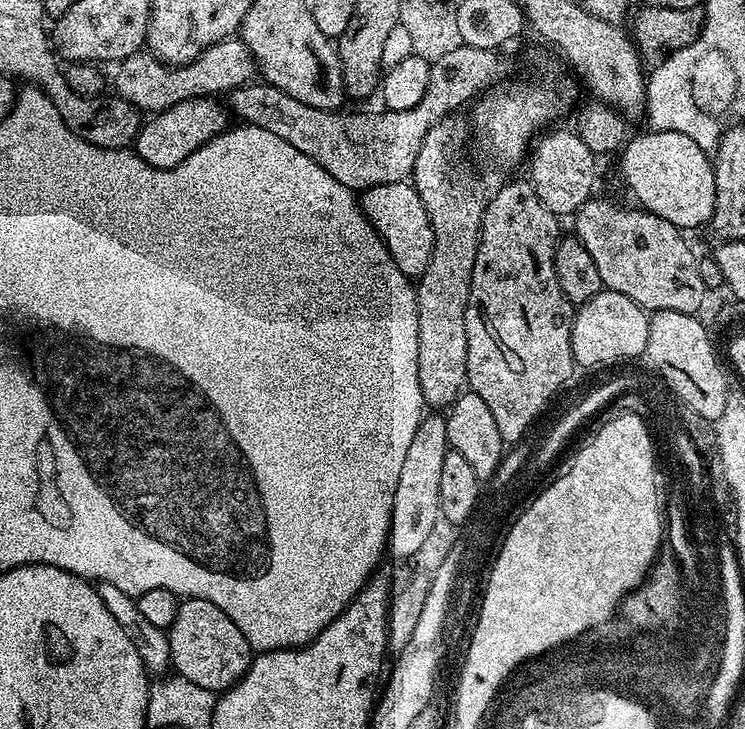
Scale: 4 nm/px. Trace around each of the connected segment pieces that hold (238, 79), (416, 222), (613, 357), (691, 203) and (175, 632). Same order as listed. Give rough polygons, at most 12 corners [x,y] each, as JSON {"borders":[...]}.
{"borders":[[[239,38],[189,64],[141,50],[119,61],[115,95],[144,114],[212,98],[257,71]],[[411,183],[359,193],[398,270],[418,278],[434,230]],[[601,290],[575,309],[582,367],[646,353],[649,313]],[[644,130],[618,159],[635,203],[707,225],[718,172],[705,145]],[[180,600],[171,667],[223,694],[252,665],[246,634],[214,602]]]}

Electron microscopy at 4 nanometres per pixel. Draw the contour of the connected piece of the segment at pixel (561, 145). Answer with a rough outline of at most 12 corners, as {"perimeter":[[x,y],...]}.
{"perimeter":[[575,131],[531,145],[542,206],[575,217],[596,188],[595,152]]}

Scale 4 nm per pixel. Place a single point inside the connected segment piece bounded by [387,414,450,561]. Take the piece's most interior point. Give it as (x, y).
(416, 507)

